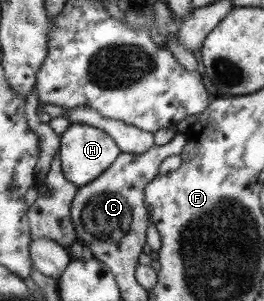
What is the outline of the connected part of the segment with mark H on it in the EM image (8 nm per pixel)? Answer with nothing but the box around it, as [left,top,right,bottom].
[57,122,122,187]

